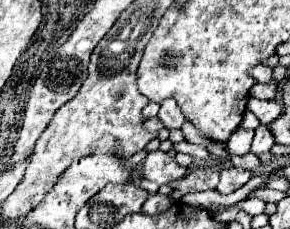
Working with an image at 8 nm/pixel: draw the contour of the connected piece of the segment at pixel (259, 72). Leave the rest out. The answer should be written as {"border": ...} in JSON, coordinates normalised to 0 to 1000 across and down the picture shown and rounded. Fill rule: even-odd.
{"border":[[[893,279],[859,306],[859,332],[879,341],[879,358],[934,358],[934,297]]]}

